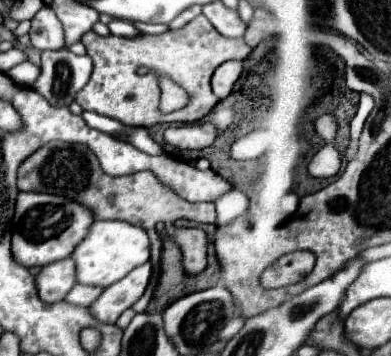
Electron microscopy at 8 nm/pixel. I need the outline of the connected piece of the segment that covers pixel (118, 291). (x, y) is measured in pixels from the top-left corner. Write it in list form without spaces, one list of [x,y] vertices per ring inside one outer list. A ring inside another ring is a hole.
[[[145,263],[133,269],[125,279],[113,283],[113,287],[105,289],[91,305],[91,315],[101,323],[115,323],[117,317],[129,309],[145,291],[151,277],[151,263]]]

